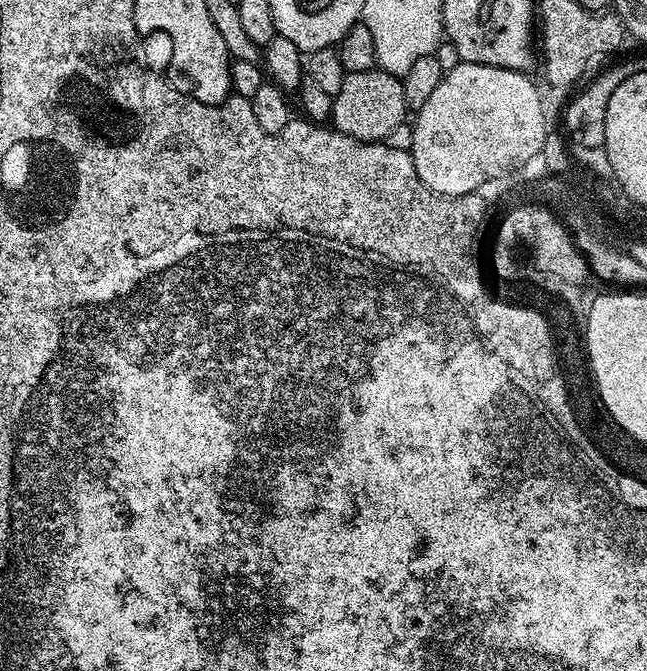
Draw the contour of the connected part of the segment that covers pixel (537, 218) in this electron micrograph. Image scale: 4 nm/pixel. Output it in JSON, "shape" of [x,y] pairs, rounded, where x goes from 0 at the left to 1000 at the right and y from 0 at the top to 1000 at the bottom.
{"shape":[[[822,310],[801,313],[776,337],[770,373],[762,373],[762,379],[767,380],[767,396],[776,408],[805,411],[807,419],[816,414],[828,417],[872,438],[878,444],[878,453],[904,452],[912,411],[910,389],[889,365],[884,350],[869,328],[856,331],[838,313],[822,313]]]}

